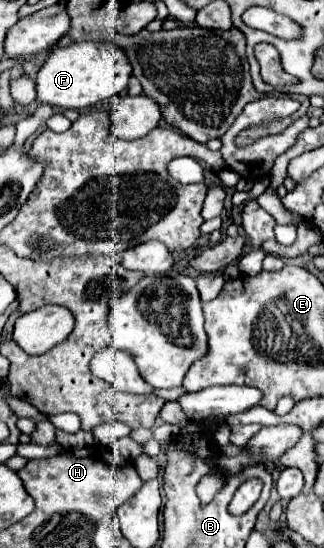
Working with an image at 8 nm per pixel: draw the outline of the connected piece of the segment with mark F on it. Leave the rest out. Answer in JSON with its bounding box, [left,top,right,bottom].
[37,42,131,108]

